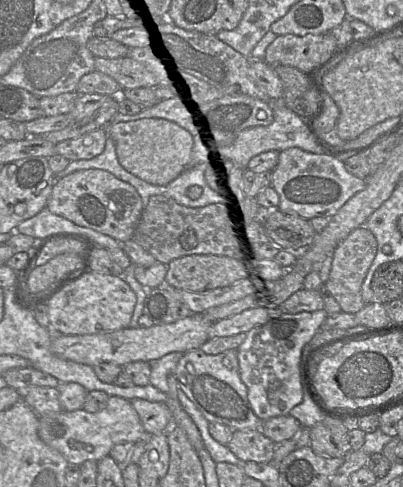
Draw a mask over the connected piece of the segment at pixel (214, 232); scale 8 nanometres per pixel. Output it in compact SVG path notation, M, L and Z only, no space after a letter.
M162 195L149 198L131 240L166 265L189 255L217 255L239 261L255 254L243 232L240 213L228 206L185 207Z

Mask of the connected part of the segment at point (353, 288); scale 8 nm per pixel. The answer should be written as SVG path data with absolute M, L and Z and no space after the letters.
M366 227L353 230L334 250L331 271L323 285L339 303L343 312L356 314L365 306L361 286L376 253L376 238Z

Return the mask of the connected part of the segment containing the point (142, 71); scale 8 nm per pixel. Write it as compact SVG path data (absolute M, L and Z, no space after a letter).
M95 57L95 70L113 78L122 89L156 87L155 76L140 62L129 58Z

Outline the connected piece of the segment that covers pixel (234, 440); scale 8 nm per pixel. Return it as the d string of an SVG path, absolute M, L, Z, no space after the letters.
M235 430L227 447L244 462L272 463L275 443L260 430Z

